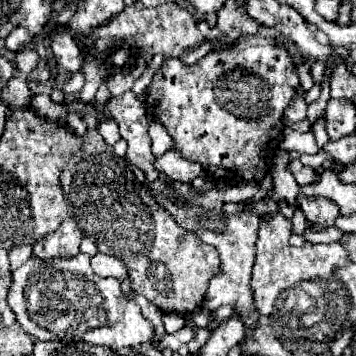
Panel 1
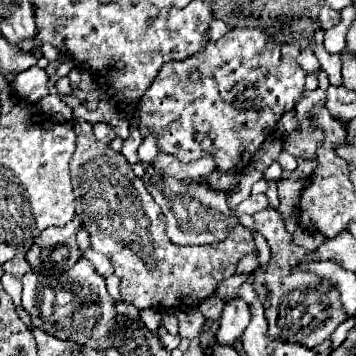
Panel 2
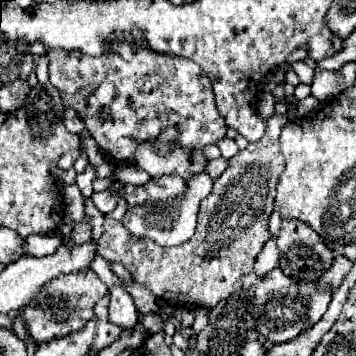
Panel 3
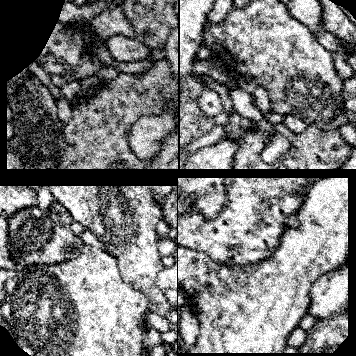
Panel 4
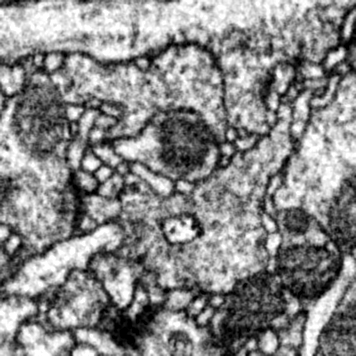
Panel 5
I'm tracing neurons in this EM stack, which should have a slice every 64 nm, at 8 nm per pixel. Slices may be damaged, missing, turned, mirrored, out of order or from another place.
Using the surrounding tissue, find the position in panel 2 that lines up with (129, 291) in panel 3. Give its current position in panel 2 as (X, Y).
(226, 291)

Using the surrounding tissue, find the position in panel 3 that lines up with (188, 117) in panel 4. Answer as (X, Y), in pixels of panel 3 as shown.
(132, 203)

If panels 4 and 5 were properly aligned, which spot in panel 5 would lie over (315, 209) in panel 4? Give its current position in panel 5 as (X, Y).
(116, 43)

